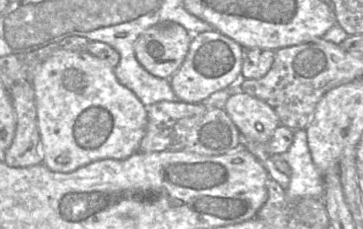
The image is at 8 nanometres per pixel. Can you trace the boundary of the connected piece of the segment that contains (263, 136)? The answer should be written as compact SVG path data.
M242 91L232 92L224 110L242 137L256 143L268 142L275 129L281 125L270 105Z

